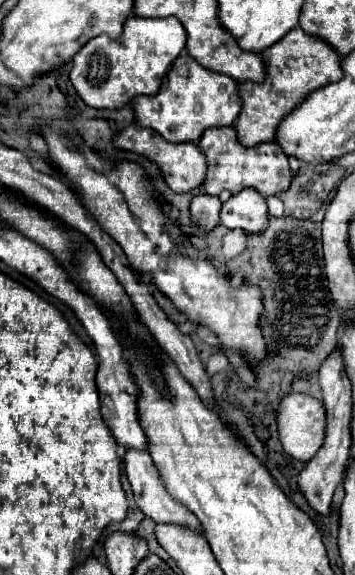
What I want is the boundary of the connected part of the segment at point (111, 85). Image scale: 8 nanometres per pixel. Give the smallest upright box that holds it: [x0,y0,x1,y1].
[70,16,186,108]

